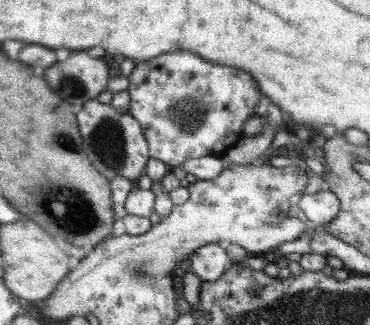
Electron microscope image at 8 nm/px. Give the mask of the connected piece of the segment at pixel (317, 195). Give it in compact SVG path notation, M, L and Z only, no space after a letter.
M329 190L303 194L297 205L316 228L321 228L323 224L332 220L339 209L337 197Z

